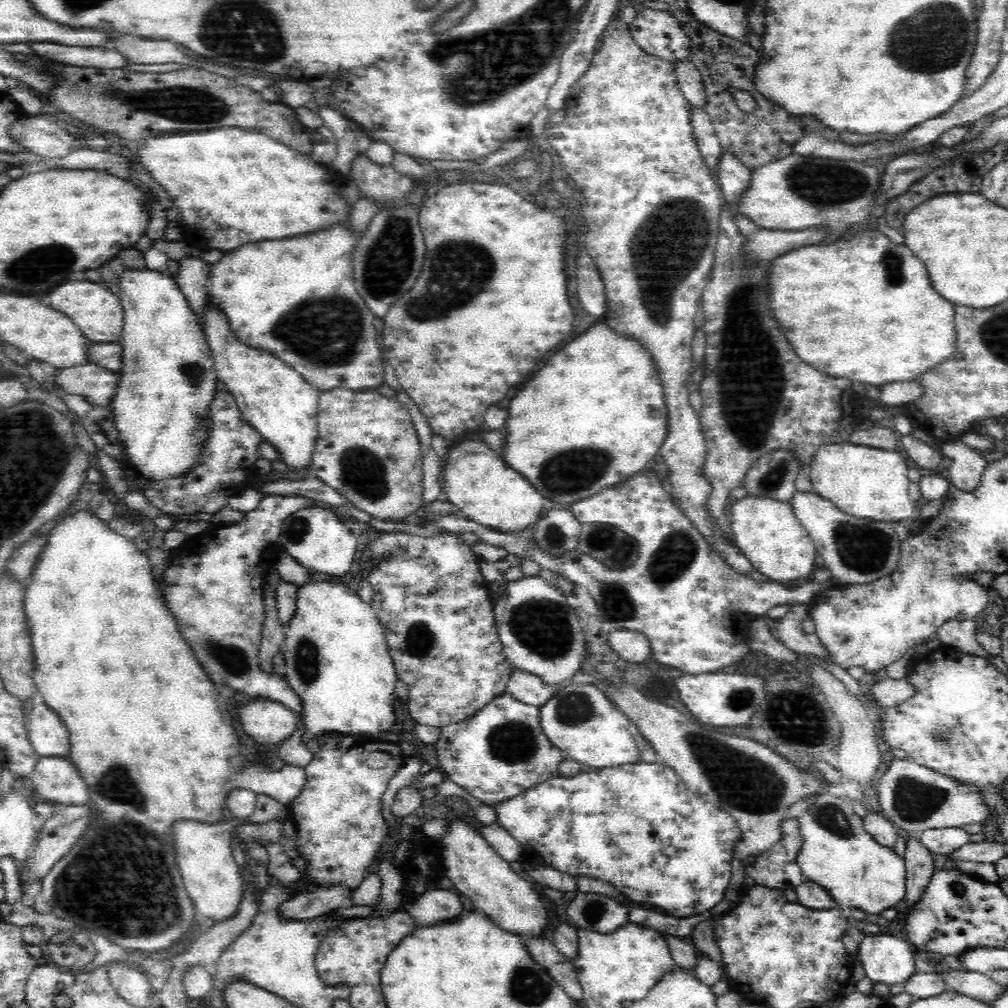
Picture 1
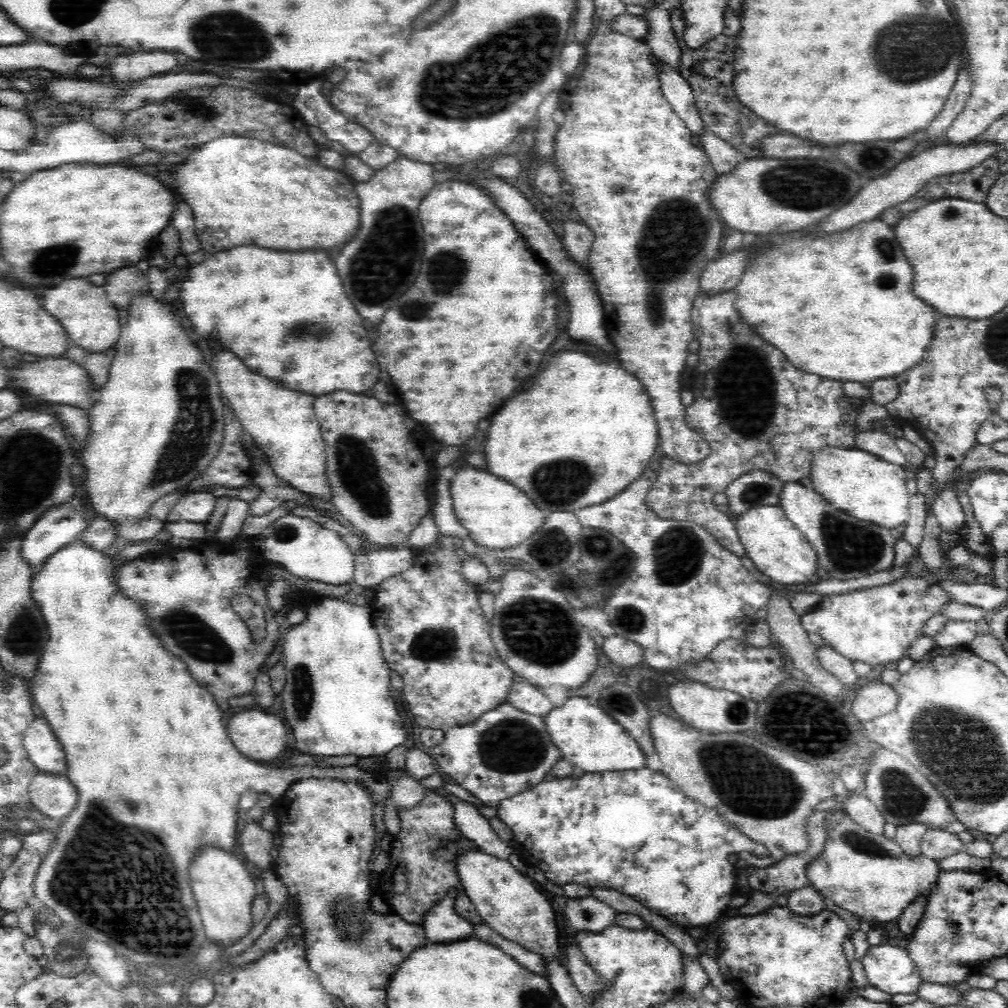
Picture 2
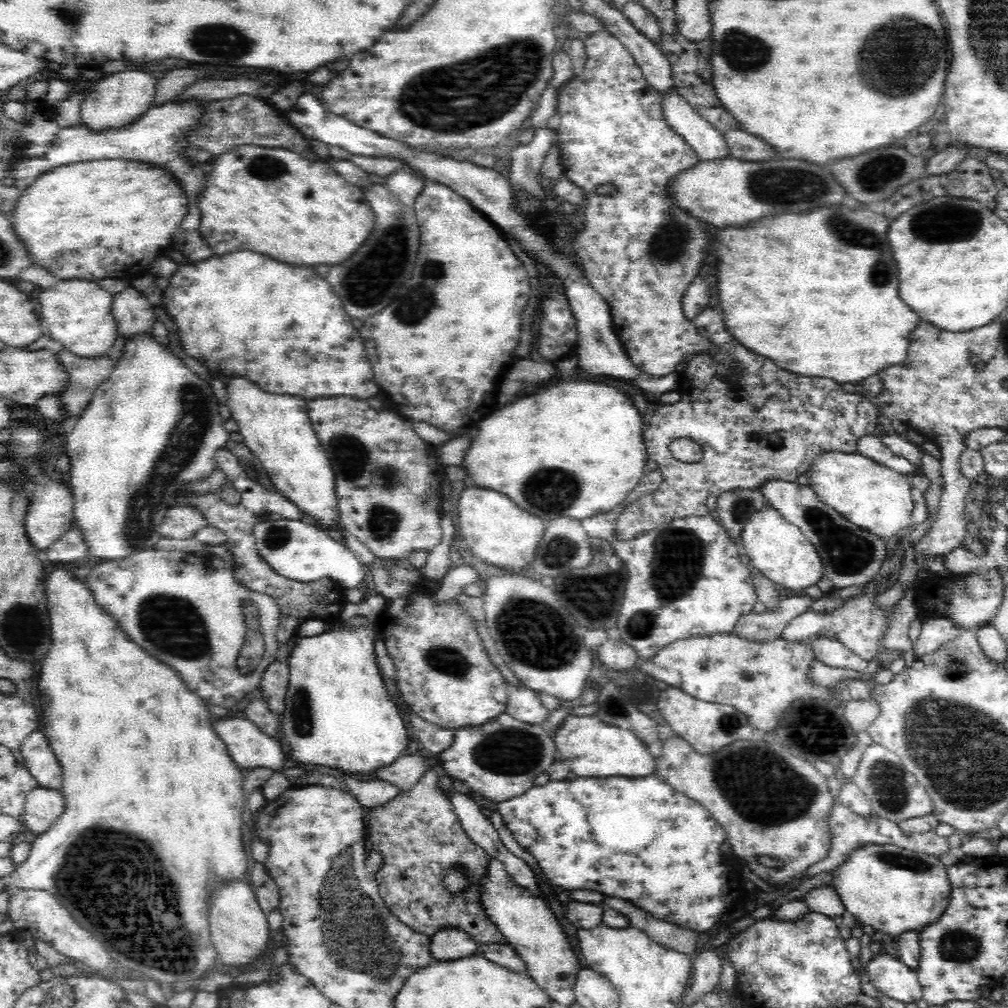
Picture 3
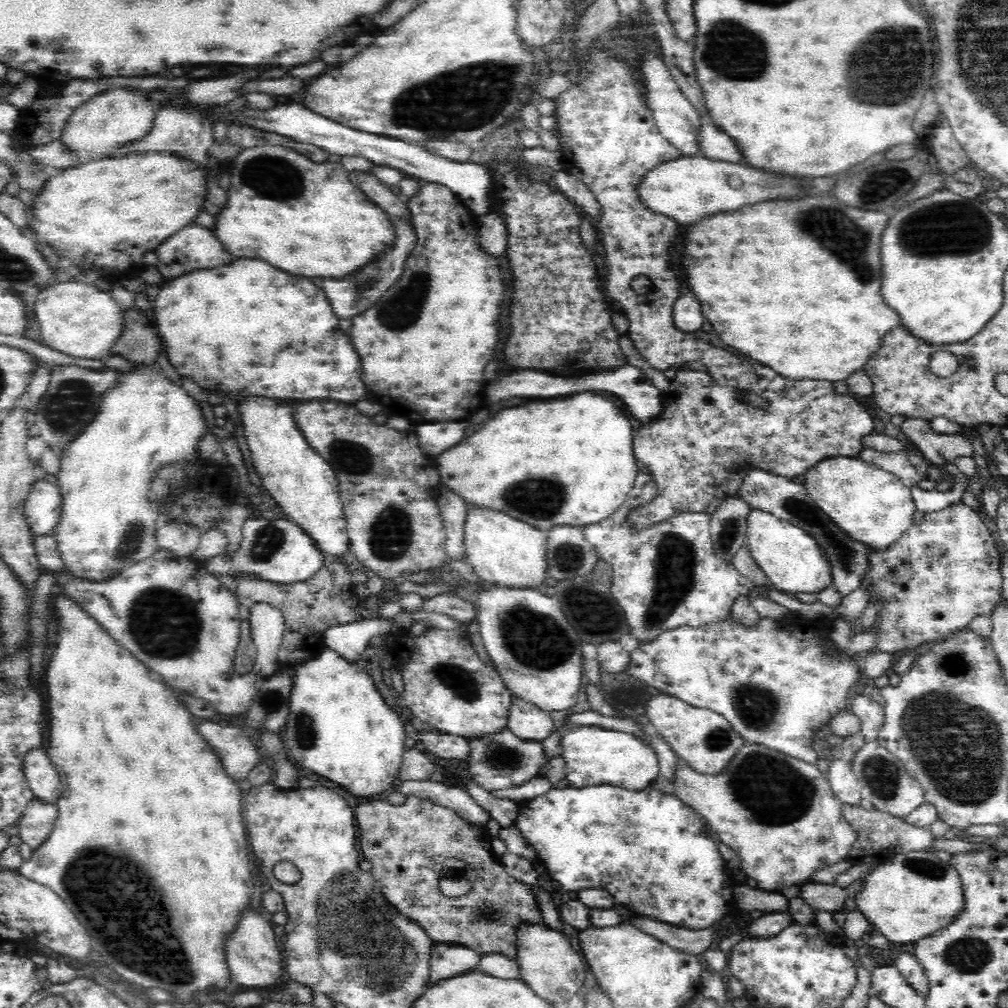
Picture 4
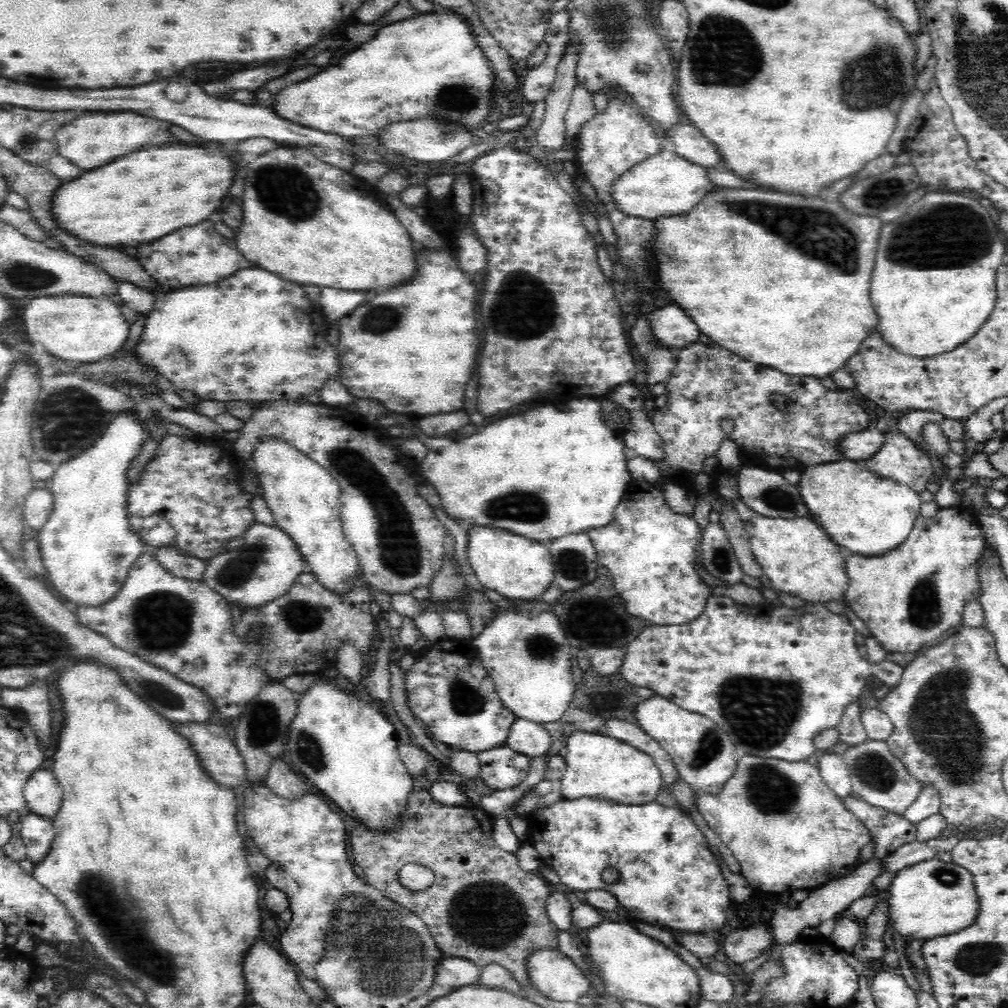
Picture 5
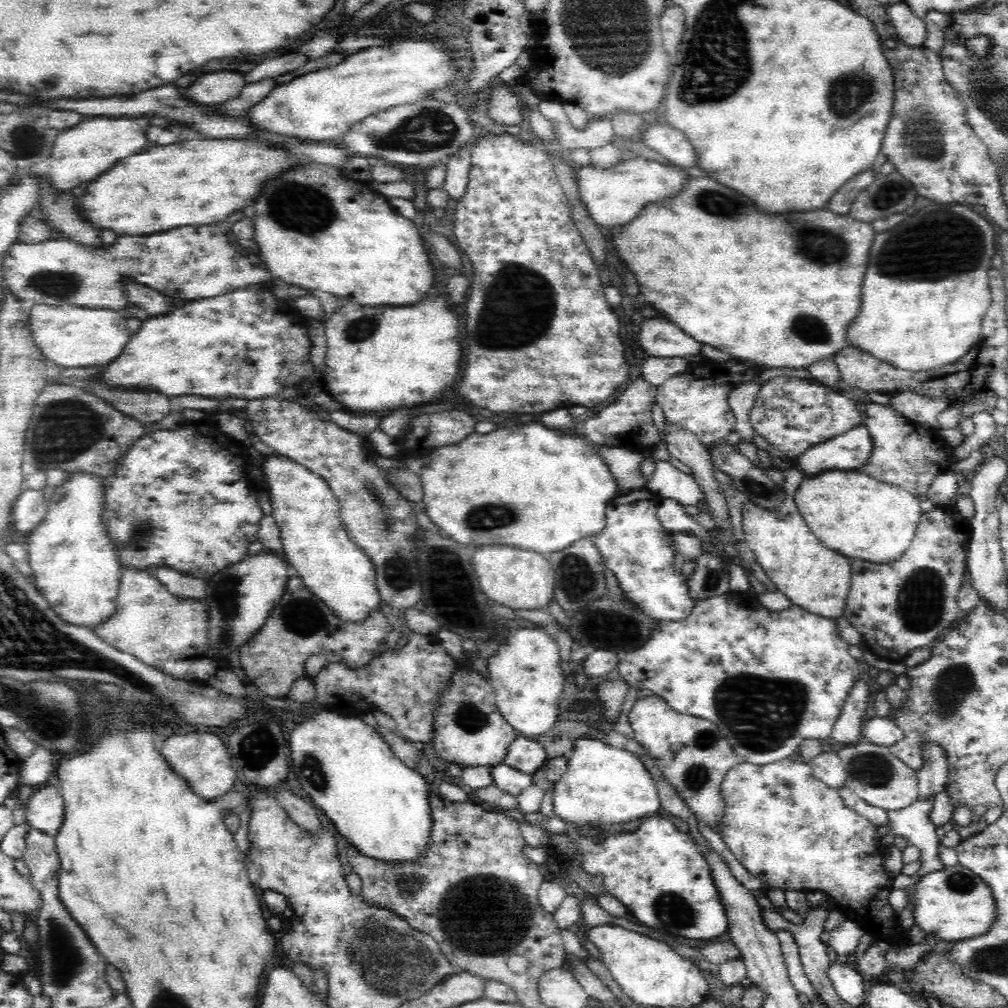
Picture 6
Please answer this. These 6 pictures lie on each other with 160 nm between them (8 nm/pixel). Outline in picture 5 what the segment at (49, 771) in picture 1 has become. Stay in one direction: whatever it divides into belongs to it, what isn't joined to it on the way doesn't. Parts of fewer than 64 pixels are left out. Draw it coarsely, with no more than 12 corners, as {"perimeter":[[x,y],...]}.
{"perimeter":[[20,818],[28,859],[40,864],[53,846],[53,821]]}

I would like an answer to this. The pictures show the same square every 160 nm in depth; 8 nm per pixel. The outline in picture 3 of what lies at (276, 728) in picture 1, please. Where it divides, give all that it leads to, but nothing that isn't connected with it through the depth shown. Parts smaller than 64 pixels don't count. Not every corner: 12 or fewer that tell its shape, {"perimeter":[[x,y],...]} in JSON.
{"perimeter":[[246,718],[211,728],[238,768],[285,767],[280,741]]}

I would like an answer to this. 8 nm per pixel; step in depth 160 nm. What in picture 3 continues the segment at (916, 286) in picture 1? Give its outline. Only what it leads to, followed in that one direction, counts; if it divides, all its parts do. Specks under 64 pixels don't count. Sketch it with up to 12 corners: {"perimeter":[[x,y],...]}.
{"perimeter":[[878,208],[716,234],[726,330],[858,383],[920,321]]}

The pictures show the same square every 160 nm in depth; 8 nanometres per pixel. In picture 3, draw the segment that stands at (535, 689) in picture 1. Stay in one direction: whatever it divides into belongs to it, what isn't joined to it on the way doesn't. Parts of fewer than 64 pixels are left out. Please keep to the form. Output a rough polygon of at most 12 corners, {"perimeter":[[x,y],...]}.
{"perimeter":[[507,682],[507,714],[540,725],[550,716],[535,693]]}

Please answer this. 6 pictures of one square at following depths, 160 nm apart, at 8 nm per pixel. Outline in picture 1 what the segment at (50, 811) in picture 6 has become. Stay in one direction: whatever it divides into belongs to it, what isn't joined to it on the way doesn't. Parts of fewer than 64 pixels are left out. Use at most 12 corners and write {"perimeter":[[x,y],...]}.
{"perimeter":[[35,700],[27,731],[39,757],[70,757],[70,733]]}

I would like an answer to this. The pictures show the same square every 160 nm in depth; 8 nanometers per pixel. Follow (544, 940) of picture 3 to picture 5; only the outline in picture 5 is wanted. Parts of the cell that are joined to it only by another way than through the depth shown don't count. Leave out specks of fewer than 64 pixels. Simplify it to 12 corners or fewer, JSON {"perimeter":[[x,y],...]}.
{"perimeter":[[538,950],[529,980],[544,997],[578,1002],[590,981],[559,950]]}

